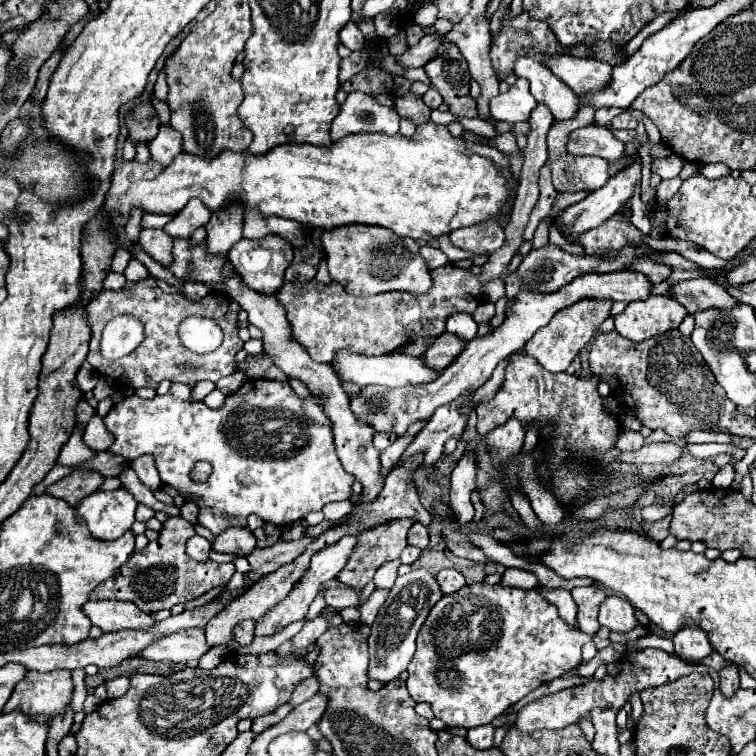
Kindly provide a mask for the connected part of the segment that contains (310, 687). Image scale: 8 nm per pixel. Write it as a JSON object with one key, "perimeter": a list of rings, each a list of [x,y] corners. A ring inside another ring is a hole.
{"perimeter":[[[311,676],[311,678],[305,678],[303,682],[299,682],[297,686],[295,686],[295,690],[293,690],[293,694],[291,694],[291,700],[289,700],[289,706],[299,706],[301,702],[305,702],[305,700],[309,700],[311,696],[315,696],[317,694],[317,678],[315,676]]]}

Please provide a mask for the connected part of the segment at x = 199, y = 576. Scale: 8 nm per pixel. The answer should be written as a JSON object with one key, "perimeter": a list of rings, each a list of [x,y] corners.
{"perimeter":[[[169,516],[159,530],[159,538],[149,542],[141,552],[135,552],[133,558],[121,566],[121,572],[113,580],[99,584],[93,590],[91,600],[127,600],[139,610],[153,614],[157,610],[169,610],[175,604],[199,598],[211,588],[227,584],[235,574],[233,564],[217,564],[211,560],[205,564],[195,564],[195,560],[185,554],[185,542],[193,536],[193,532],[195,528],[191,522],[181,516]]]}

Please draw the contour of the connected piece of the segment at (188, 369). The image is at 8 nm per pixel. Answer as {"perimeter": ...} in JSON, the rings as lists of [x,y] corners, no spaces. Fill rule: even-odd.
{"perimeter":[[[147,276],[143,280],[137,280],[137,282],[127,282],[123,290],[103,292],[101,296],[93,298],[85,306],[85,318],[91,326],[91,342],[89,342],[87,362],[103,378],[109,378],[109,380],[113,380],[121,386],[127,386],[127,388],[153,388],[153,390],[157,390],[157,386],[163,380],[185,382],[189,386],[195,386],[195,382],[199,382],[199,380],[217,382],[219,378],[235,372],[235,354],[243,348],[243,342],[237,336],[237,330],[239,330],[237,328],[237,312],[239,312],[239,306],[225,294],[211,292],[209,296],[203,298],[203,302],[191,302],[183,294],[161,292],[157,288],[157,280],[153,276]],[[119,314],[131,314],[131,316],[139,318],[145,326],[145,340],[131,354],[127,354],[119,360],[107,360],[99,352],[101,332],[103,332],[105,324]],[[191,314],[213,318],[219,326],[223,326],[225,340],[215,352],[195,354],[181,344],[177,330],[179,330],[179,324]]]}

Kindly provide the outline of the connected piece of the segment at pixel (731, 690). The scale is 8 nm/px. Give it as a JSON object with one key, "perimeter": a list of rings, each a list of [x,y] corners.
{"perimeter":[[[735,666],[723,668],[719,672],[719,678],[721,678],[721,694],[725,698],[731,698],[739,690],[739,674],[737,674],[737,668]]]}

